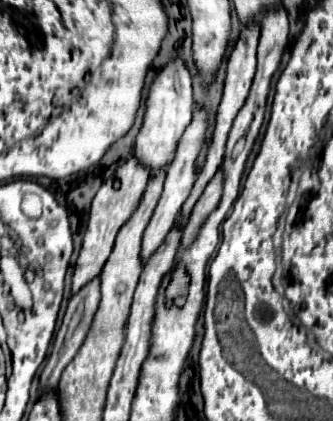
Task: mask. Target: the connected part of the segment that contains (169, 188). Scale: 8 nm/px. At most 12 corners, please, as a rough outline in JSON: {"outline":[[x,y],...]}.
{"outline":[[195,108],[145,228],[143,260],[173,228],[197,180],[209,116]]}

